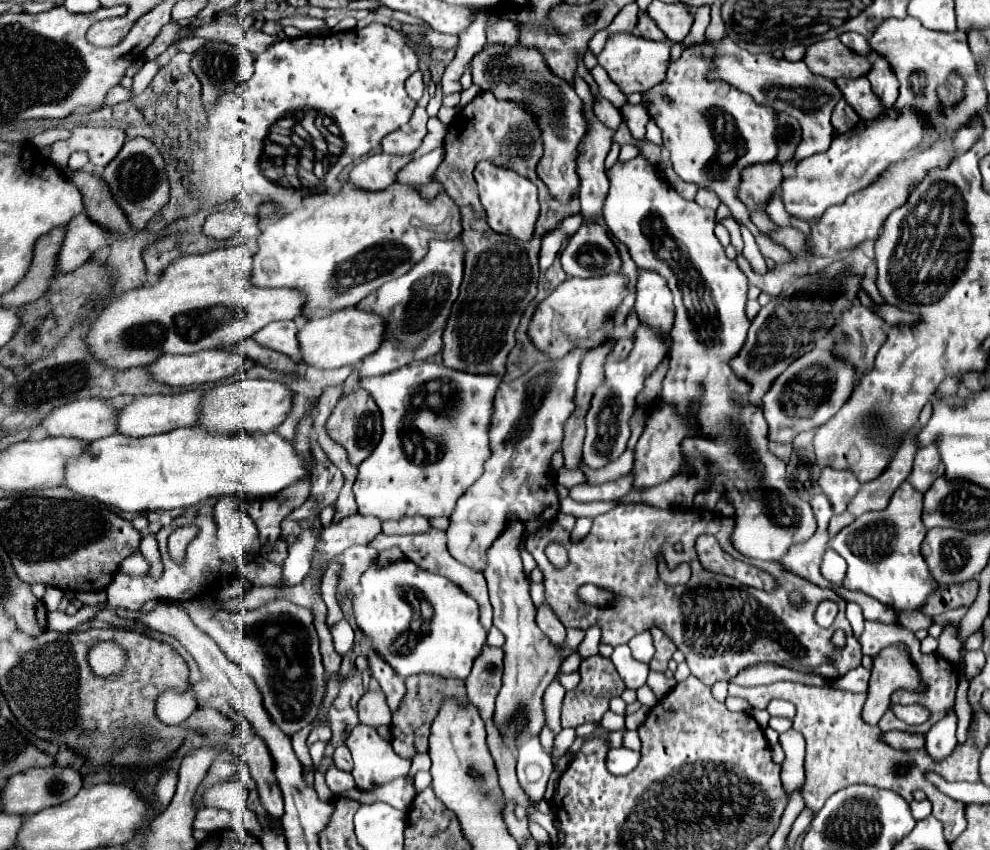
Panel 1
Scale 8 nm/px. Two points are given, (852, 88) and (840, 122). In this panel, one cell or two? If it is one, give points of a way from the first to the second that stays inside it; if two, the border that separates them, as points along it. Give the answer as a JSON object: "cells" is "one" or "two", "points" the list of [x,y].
{"cells":"two","points":[[843,98],[852,106],[852,109],[856,111],[856,113],[860,116],[861,120]]}

